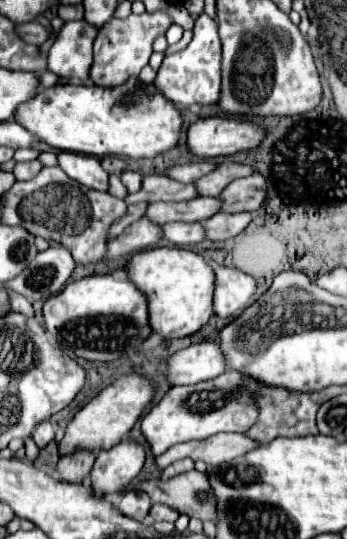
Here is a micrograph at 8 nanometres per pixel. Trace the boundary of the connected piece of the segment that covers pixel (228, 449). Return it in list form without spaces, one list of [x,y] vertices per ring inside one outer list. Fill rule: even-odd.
[[[218,433],[204,441],[190,441],[190,443],[180,443],[178,447],[170,447],[170,451],[156,457],[156,465],[164,469],[182,457],[190,457],[194,461],[202,459],[208,465],[226,463],[226,459],[234,459],[256,447],[260,447],[260,443],[244,433]]]

